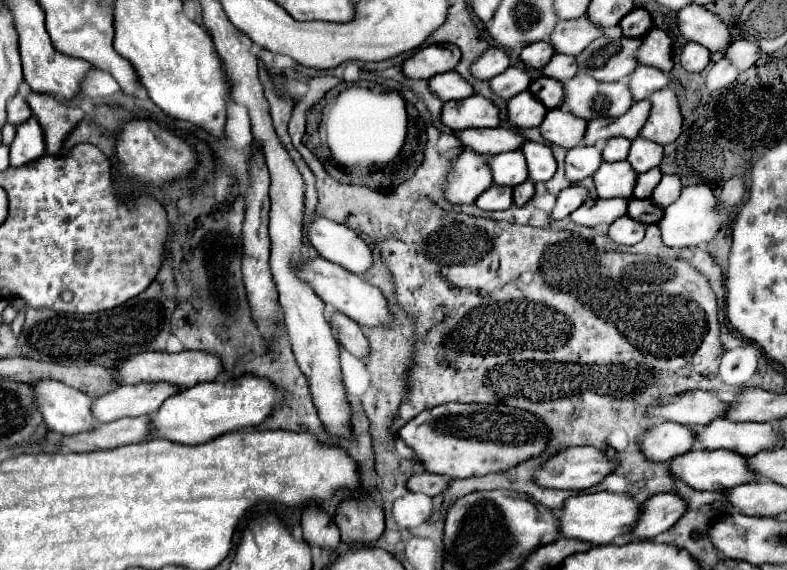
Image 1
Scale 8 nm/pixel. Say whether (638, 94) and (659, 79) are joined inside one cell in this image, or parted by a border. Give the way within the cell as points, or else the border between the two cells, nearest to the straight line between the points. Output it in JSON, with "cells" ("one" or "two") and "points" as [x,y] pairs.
{"cells":"one","points":[[640,88]]}

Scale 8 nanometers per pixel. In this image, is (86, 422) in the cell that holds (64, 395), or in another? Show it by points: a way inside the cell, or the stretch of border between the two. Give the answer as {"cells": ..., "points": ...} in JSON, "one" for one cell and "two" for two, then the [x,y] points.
{"cells":"one","points":[[84,425]]}

